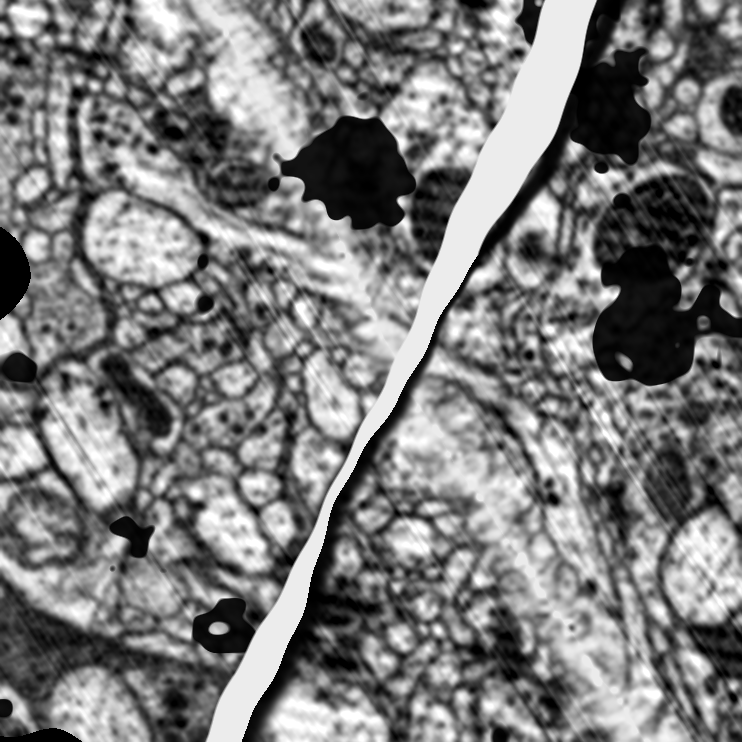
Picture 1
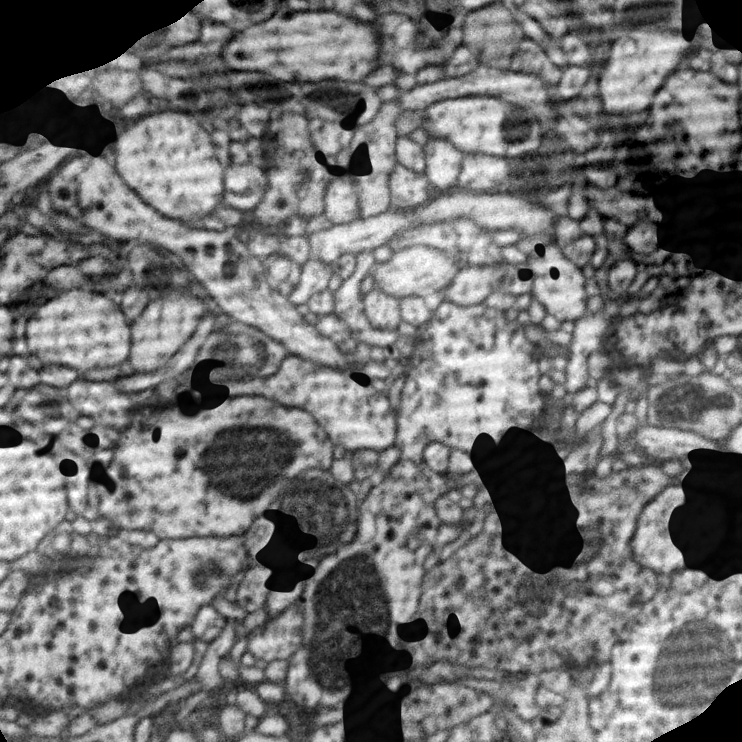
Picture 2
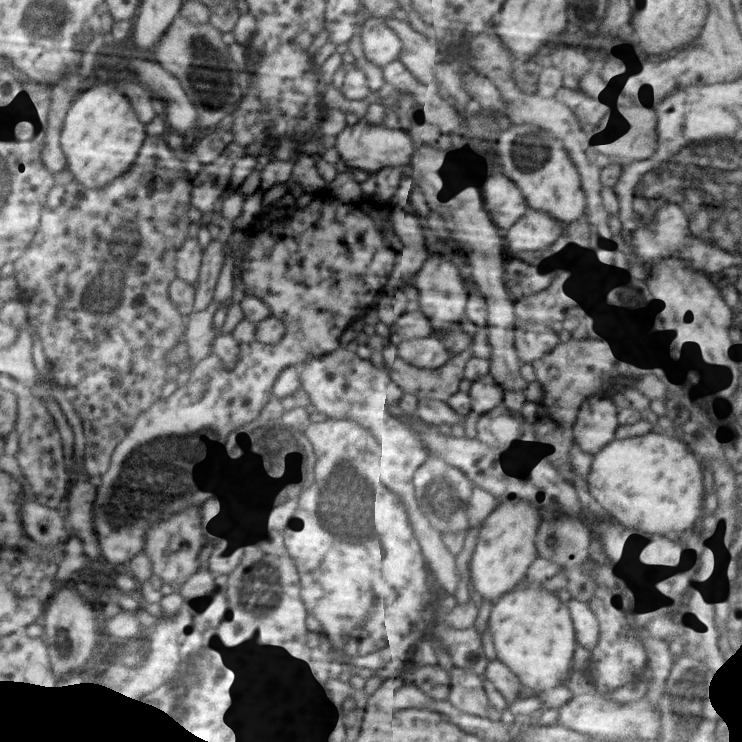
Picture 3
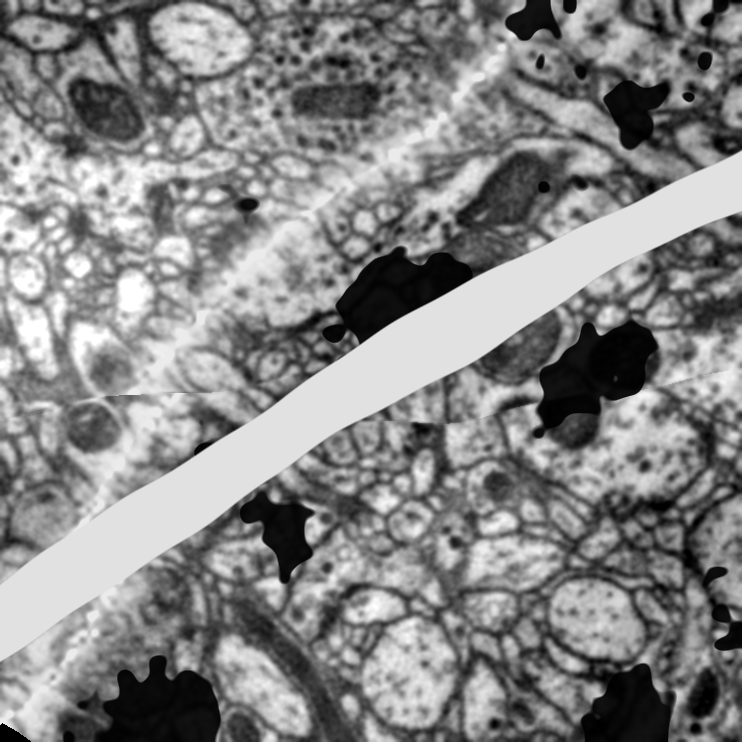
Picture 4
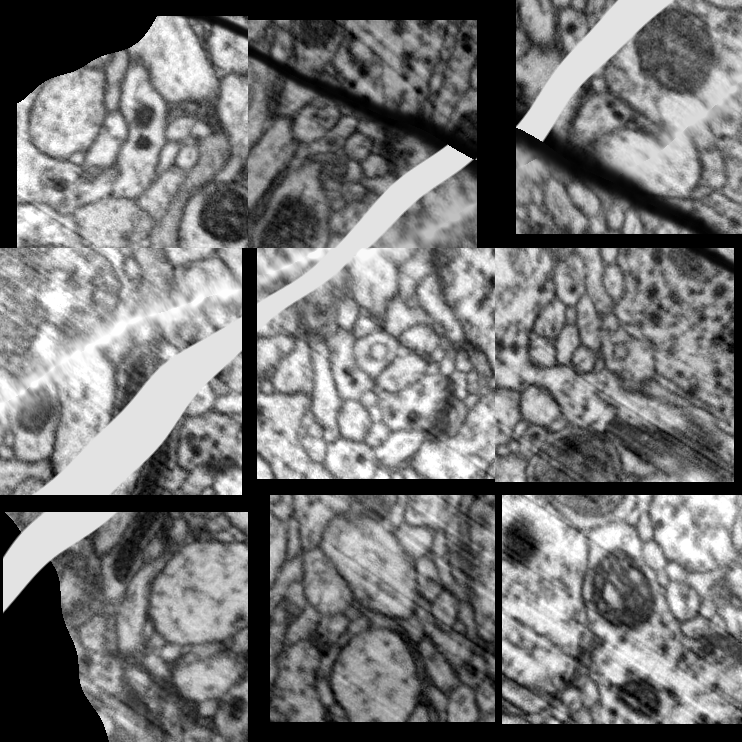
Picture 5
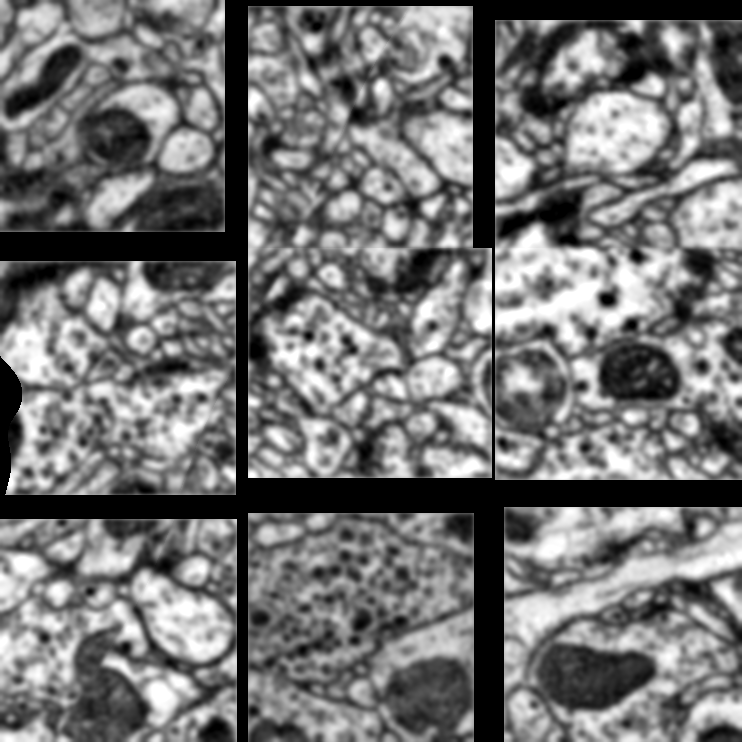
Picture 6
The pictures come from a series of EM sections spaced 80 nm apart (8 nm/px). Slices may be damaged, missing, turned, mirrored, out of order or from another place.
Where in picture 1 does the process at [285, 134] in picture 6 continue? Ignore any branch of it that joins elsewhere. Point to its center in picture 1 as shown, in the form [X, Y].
[234, 380]

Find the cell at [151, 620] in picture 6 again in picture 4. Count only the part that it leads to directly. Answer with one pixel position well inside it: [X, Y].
[200, 39]

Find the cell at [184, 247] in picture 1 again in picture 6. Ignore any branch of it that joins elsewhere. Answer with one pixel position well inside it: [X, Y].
[423, 26]

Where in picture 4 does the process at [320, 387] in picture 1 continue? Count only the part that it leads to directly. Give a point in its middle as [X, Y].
[214, 373]

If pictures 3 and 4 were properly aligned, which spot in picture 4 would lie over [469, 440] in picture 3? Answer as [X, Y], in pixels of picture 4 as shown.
[436, 498]

